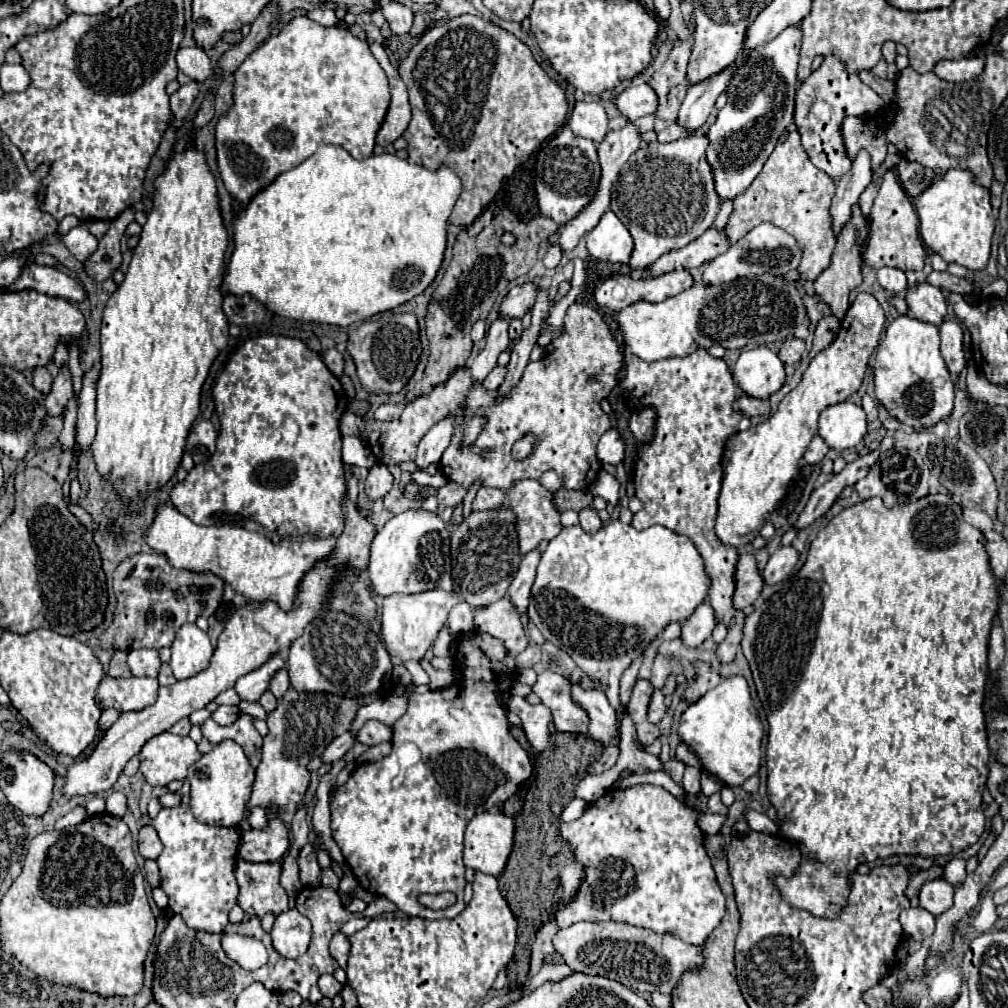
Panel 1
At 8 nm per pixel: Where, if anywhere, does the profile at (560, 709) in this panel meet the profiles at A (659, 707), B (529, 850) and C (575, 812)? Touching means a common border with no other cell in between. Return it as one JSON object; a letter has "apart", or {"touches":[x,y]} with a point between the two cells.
{"A":"apart","B":{"touches":[571,733]},"C":"apart"}

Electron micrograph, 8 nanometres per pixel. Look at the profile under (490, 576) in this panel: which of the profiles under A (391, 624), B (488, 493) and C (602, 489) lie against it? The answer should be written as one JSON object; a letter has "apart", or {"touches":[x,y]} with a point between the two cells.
{"A":{"touches":[457,594]},"B":{"touches":[515,523]},"C":"apart"}

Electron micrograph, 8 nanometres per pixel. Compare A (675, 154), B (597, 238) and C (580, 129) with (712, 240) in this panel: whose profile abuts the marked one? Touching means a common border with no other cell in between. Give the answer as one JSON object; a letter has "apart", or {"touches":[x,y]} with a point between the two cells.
{"A":{"touches":[677,249]},"B":"apart","C":"apart"}

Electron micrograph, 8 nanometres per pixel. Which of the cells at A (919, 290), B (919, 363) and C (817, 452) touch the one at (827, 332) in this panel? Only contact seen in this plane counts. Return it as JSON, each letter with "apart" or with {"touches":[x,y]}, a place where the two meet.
{"A":"apart","B":"apart","C":"apart"}

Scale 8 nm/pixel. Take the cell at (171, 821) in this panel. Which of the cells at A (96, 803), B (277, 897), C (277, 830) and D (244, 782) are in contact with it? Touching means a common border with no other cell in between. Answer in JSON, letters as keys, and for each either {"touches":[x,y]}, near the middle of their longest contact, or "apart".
{"A":"apart","B":{"touches":[236,881]},"C":{"touches":[239,845]},"D":{"touches":[204,822]}}

